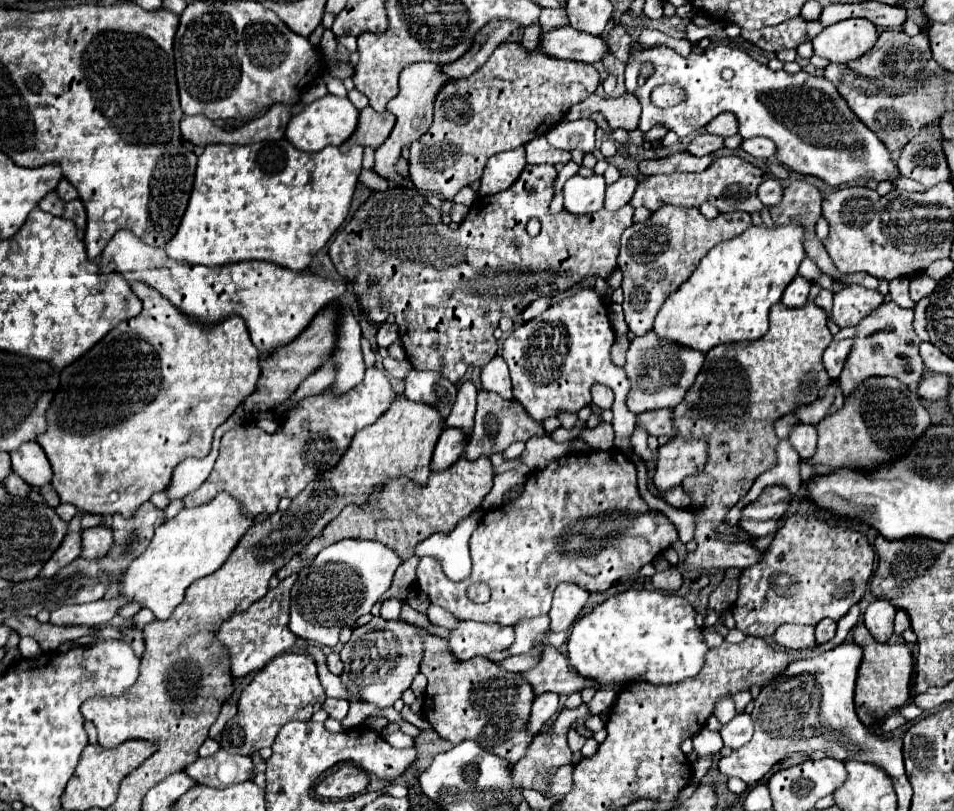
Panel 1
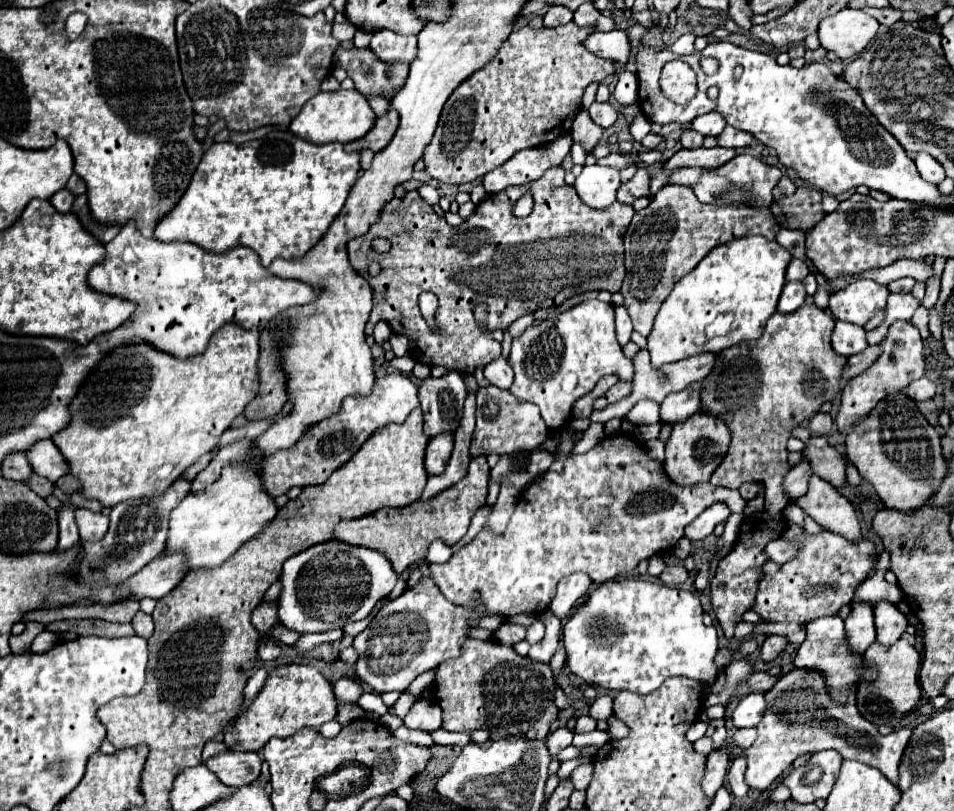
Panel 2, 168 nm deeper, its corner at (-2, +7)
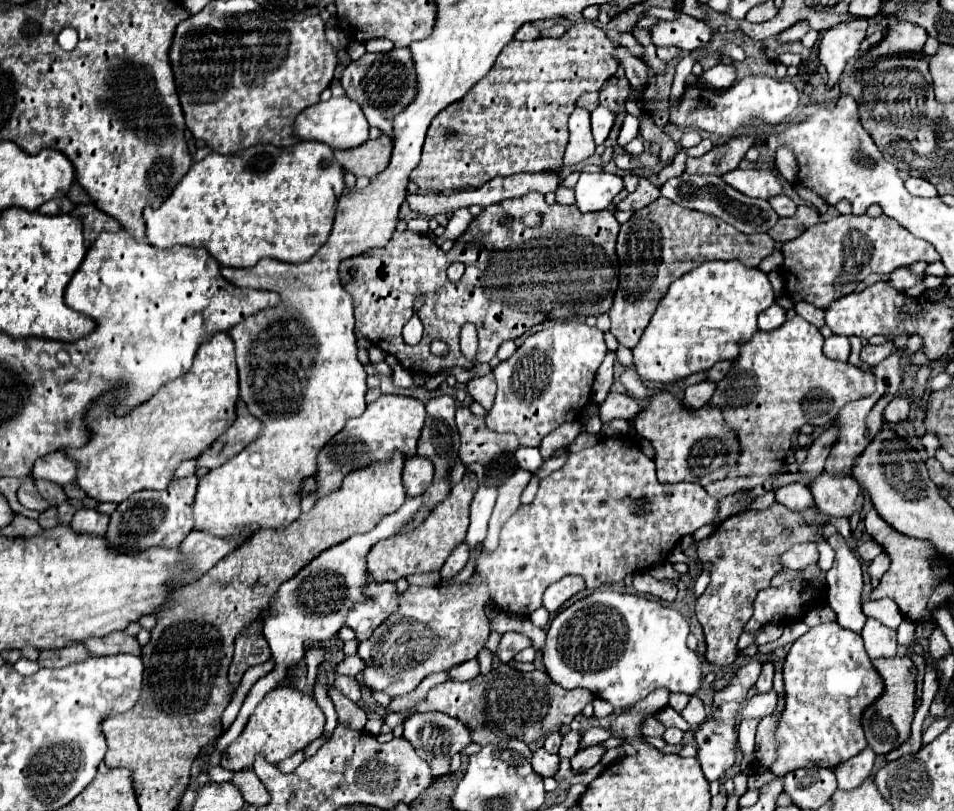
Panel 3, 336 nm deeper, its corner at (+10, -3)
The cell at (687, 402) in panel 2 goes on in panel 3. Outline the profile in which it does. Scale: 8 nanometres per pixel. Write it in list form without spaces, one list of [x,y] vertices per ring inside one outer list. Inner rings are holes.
[[[699,382],[699,384],[687,386],[685,396],[683,396],[683,404],[689,410],[697,410],[697,408],[701,408],[701,406],[705,406],[709,402],[713,390],[715,390],[713,382]]]

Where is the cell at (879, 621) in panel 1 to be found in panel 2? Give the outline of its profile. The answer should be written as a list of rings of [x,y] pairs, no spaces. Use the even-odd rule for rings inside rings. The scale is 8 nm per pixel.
[[[891,602],[875,604],[875,626],[877,626],[877,642],[883,646],[895,644],[907,628],[907,618],[897,610]]]

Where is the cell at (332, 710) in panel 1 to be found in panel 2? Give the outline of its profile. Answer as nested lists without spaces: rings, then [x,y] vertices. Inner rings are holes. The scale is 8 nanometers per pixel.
[[[341,678],[335,682],[333,686],[337,700],[341,702],[357,702],[359,696],[363,694],[363,688],[359,682],[355,682],[353,678]]]

